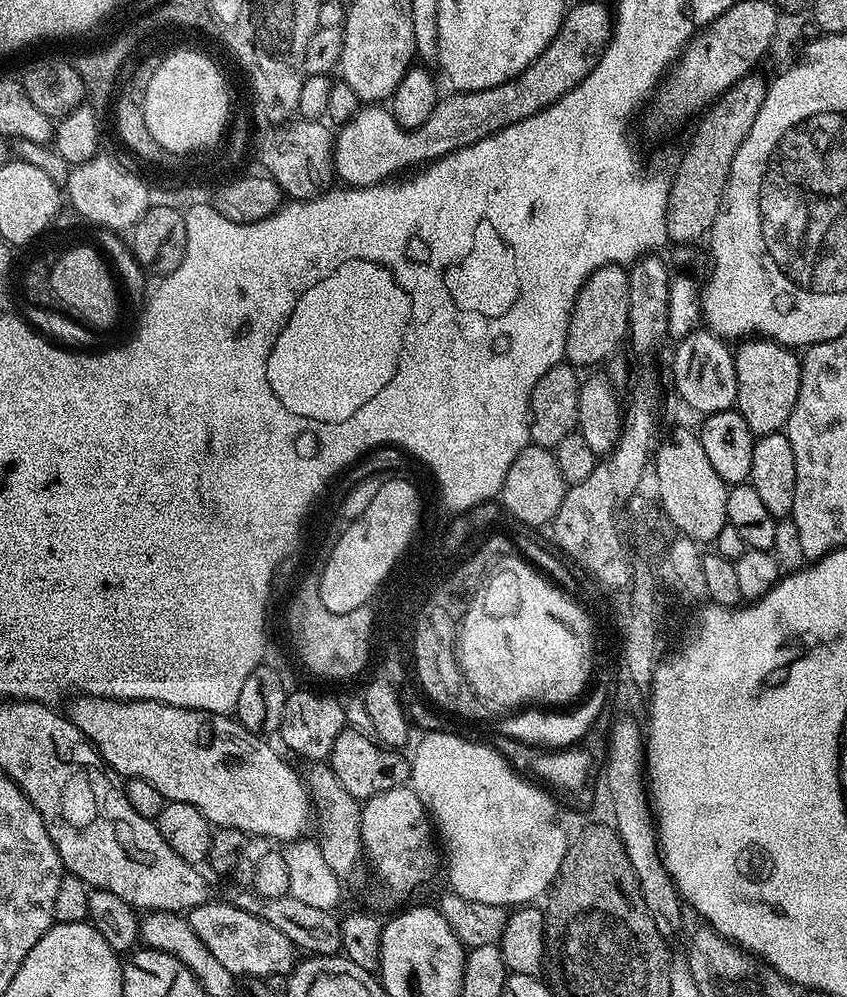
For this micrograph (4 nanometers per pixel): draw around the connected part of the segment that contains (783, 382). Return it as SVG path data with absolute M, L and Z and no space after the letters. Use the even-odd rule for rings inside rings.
M748 338L734 348L736 358L736 411L746 418L753 436L784 432L790 414L794 414L794 402L798 402L801 357L793 349L767 338Z

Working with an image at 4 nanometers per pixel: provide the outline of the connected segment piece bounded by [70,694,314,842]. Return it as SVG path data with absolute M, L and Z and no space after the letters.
M80 694L75 698L77 700L73 702L72 712L70 711L72 724L78 726L78 730L81 734L98 749L101 758L104 759L120 777L150 782L150 786L154 786L154 790L158 790L164 795L165 801L173 800L174 802L186 802L198 810L202 810L202 814L208 819L209 824L216 828L237 828L238 830L242 830L249 837L265 836L268 840L293 842L301 839L301 837L307 833L304 831L306 831L308 827L313 827L314 809L312 806L312 797L308 794L308 788L304 784L301 773L299 771L295 772L295 770L292 769L266 741L264 741L267 739L265 739L263 735L246 730L241 726L239 720L233 718L231 715L223 716L222 714L203 712L202 710L194 710L193 708L179 708L178 706L163 704L157 700L107 700L105 696L90 696L87 694Z

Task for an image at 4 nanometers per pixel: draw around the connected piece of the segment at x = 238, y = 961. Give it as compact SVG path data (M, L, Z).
M209 902L199 904L191 909L186 916L189 926L202 938L202 946L226 966L233 976L262 976L258 978L270 978L266 976L287 977L298 963L298 947L282 934L282 930L272 926L262 918L238 909L225 902Z

